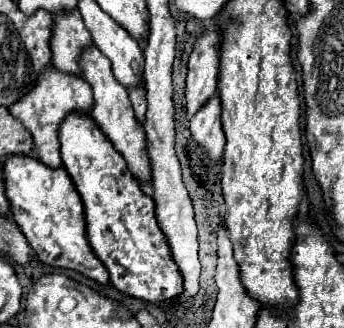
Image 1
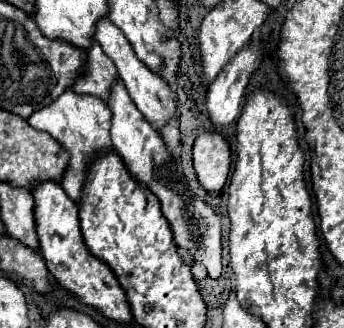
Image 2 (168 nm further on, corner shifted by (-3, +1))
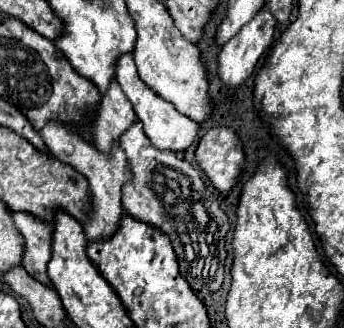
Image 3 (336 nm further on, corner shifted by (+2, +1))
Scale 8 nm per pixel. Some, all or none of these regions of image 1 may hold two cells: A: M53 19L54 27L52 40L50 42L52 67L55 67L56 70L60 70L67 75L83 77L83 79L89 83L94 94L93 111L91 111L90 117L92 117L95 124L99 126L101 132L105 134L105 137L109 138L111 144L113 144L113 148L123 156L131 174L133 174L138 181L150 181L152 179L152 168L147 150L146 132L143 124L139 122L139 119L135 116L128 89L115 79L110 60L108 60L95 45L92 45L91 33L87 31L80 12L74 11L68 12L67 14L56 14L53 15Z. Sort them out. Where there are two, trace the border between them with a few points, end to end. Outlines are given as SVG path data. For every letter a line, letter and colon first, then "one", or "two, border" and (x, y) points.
A: two, border (92, 45), (78, 59), (82, 76)

